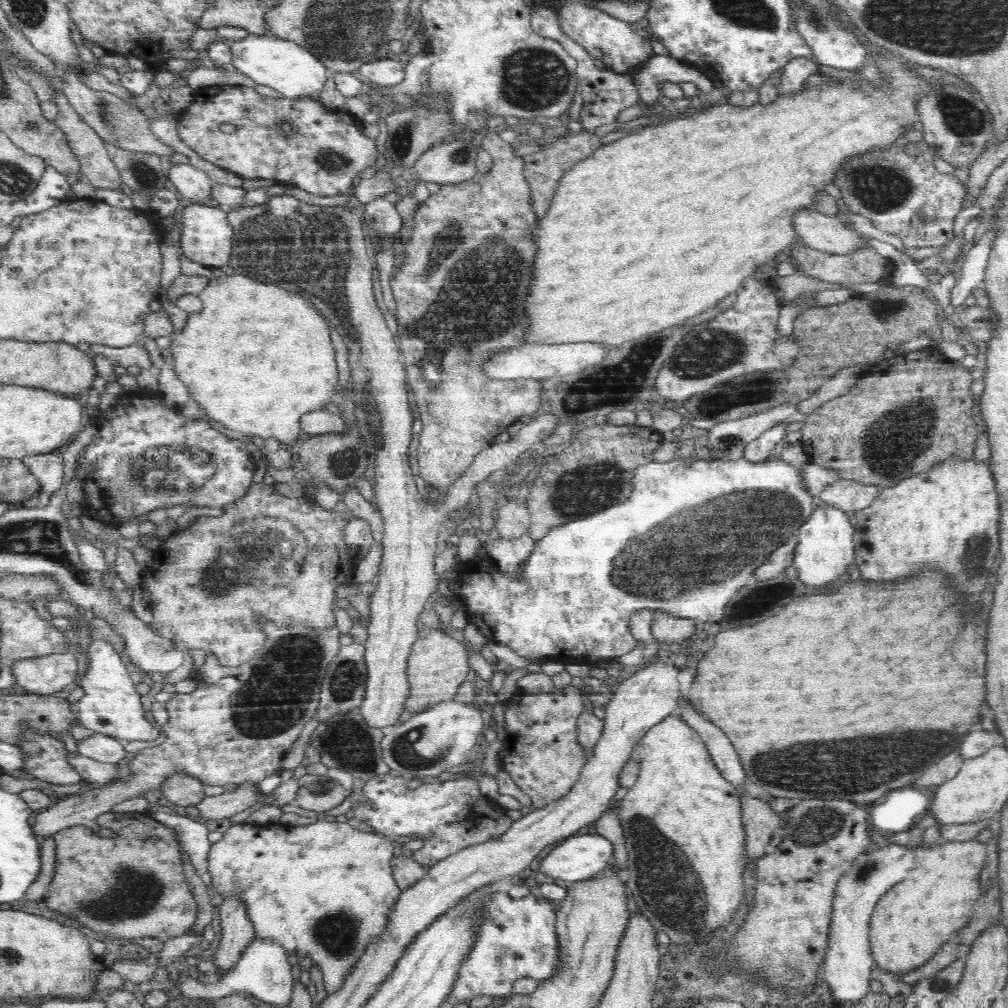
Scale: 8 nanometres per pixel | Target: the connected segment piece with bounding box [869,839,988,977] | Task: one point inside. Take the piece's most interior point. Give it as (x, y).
(907, 931)

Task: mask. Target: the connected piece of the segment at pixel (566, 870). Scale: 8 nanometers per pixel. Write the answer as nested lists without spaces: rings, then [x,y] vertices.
[[[596,834],[571,835],[540,863],[540,873],[554,879],[580,882],[603,872],[614,860],[614,846]]]

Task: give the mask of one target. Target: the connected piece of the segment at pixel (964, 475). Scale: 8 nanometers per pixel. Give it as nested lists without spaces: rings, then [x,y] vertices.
[[[954,455],[940,461],[930,472],[918,474],[894,486],[883,488],[875,501],[865,509],[852,512],[856,525],[853,541],[855,564],[866,580],[886,582],[906,574],[918,572],[922,566],[938,566],[946,574],[956,576],[956,590],[962,594],[974,594],[972,602],[986,588],[984,578],[992,574],[994,556],[998,552],[998,524],[1000,524],[1000,502],[996,482],[984,461],[960,459]]]

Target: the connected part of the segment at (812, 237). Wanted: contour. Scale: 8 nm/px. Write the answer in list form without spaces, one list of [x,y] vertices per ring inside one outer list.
[[[802,208],[792,216],[800,243],[830,254],[848,254],[856,248],[869,248],[868,239],[856,229],[848,229],[841,217],[830,218],[814,208]]]

